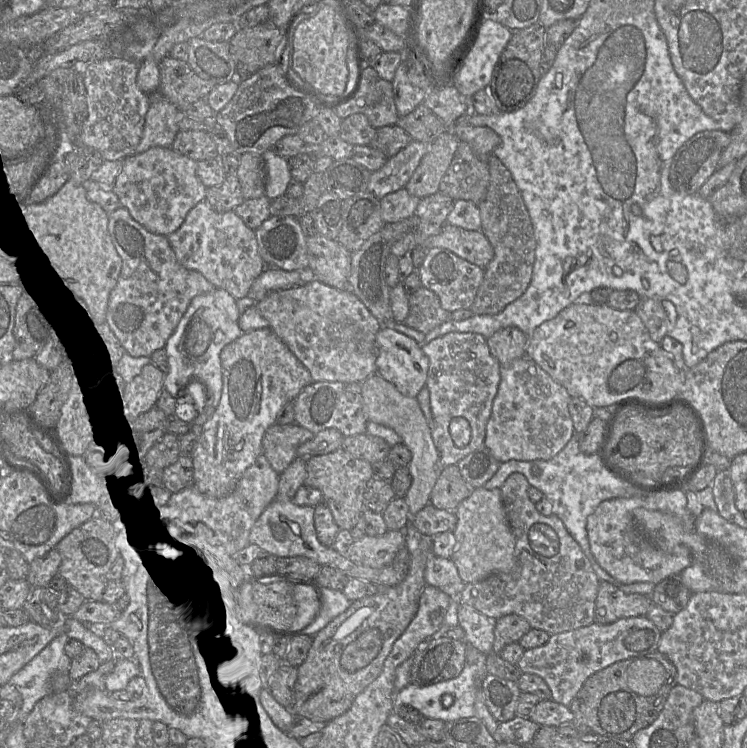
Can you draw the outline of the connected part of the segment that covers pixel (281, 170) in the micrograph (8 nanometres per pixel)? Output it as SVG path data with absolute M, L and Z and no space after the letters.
M272 149L264 152L262 159L266 173L265 195L270 200L274 200L285 195L288 184L292 180L288 159L277 155Z

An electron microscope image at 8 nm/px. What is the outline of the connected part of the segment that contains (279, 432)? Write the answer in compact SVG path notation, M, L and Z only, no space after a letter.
M296 423L273 424L263 436L262 454L274 471L281 474L298 457L299 447L314 435Z

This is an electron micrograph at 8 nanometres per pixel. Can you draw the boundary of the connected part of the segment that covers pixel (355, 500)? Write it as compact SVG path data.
M340 449L306 459L305 485L318 489L323 503L330 509L335 523L341 530L352 530L364 510L364 493L368 482L374 477L373 466Z

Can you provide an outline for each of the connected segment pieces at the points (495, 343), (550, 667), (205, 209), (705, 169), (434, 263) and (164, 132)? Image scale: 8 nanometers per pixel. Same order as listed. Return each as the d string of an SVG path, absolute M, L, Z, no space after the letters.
M506 327L498 330L487 339L491 354L503 364L526 356L528 336L516 327Z
M647 616L621 618L610 624L598 624L594 622L589 626L550 635L546 644L525 650L517 666L523 674L535 674L541 677L550 688L552 693L551 699L569 707L589 676L615 662L629 658L638 658L655 652L658 650L662 633Z
M202 200L194 206L181 226L167 238L177 261L184 268L199 272L215 288L226 290L237 301L249 301L247 296L253 282L266 269L266 265L259 255L255 231L247 227L235 211L219 213L206 200Z
M706 130L691 137L676 152L669 172L671 186L684 195L696 194L716 171L730 133Z
M440 247L427 250L426 257L418 270L422 286L433 291L439 297L442 308L450 313L471 307L484 277L484 268Z
M167 99L151 103L135 153L145 152L152 147L171 147L180 131L181 114L181 110Z

